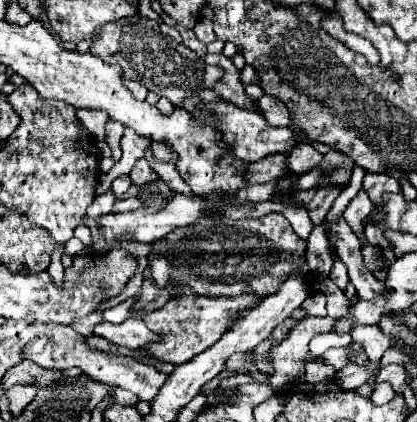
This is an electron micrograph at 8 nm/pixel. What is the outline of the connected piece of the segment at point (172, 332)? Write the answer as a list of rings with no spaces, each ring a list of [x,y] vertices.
[[[184,289],[184,297],[170,299],[162,309],[152,311],[142,317],[146,321],[148,329],[152,329],[154,333],[160,333],[164,337],[164,341],[160,341],[156,345],[146,345],[144,349],[154,359],[170,361],[176,365],[186,363],[194,355],[202,353],[210,345],[214,345],[226,333],[228,321],[230,321],[228,311],[240,311],[240,309],[246,309],[248,305],[256,305],[256,295],[252,291],[248,291],[240,297],[234,297],[234,299],[226,299],[226,297],[210,299],[210,297],[196,297],[196,293],[192,293],[192,289]]]

